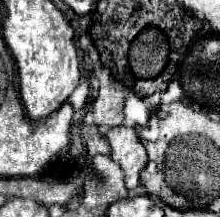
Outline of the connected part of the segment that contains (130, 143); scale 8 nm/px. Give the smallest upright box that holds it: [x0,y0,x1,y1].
[106,127,146,189]

